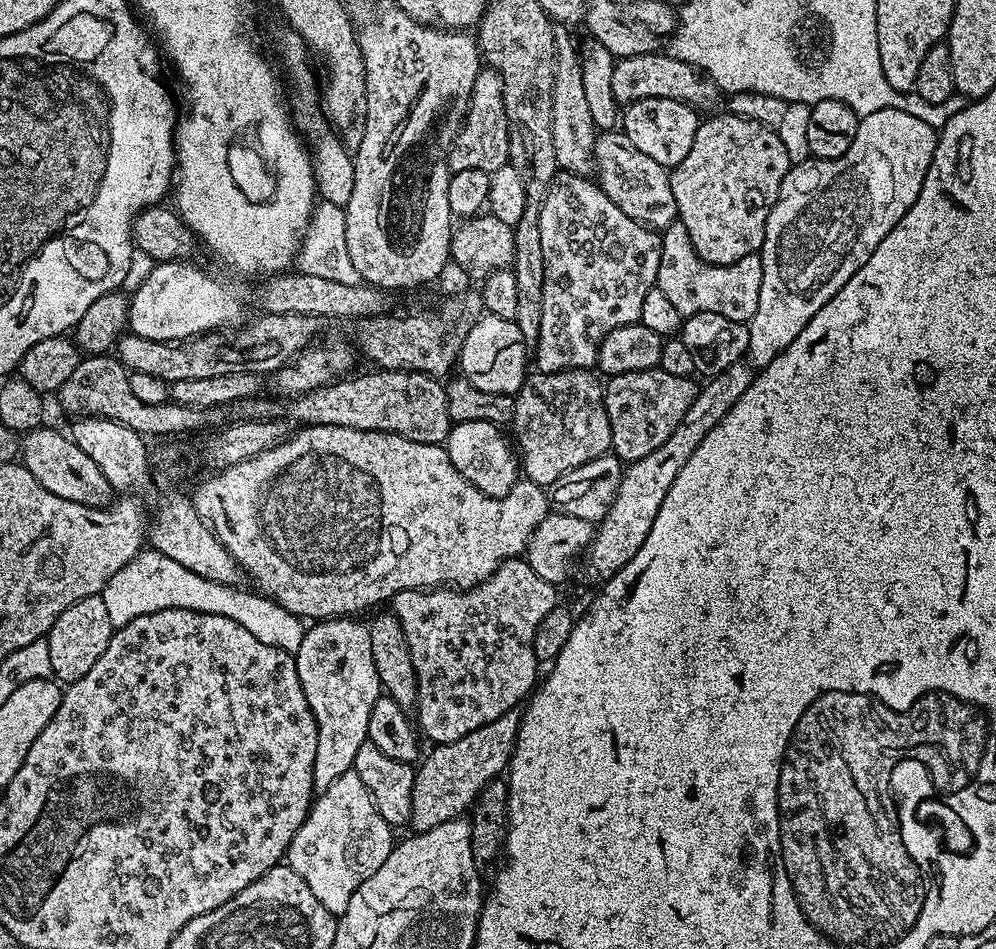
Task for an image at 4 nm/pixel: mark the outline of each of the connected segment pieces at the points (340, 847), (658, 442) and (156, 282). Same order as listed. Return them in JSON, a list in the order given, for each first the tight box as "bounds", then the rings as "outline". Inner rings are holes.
[{"bounds":[286,772,394,918],"outline":[[[347,772],[315,797],[307,818],[290,842],[286,864],[295,870],[302,882],[306,882],[306,886],[310,886],[310,894],[314,894],[314,898],[318,898],[318,902],[322,902],[322,906],[326,906],[326,910],[330,910],[333,917],[339,918],[346,906],[350,906],[354,890],[358,890],[358,886],[362,886],[362,882],[366,882],[366,878],[370,878],[370,874],[378,870],[382,862],[386,862],[394,847],[392,835],[392,825],[382,818],[382,814],[378,814],[366,786],[362,786],[362,778],[358,778],[356,772]]]},{"bounds":[604,366,698,462],"outline":[[[659,366],[618,374],[607,381],[604,409],[610,422],[611,451],[621,462],[646,458],[650,450],[658,450],[658,446],[662,446],[662,442],[674,434],[696,397],[698,384],[694,381],[692,376],[668,374]]]},{"bounds":[128,260,241,340],"outline":[[[166,260],[155,265],[156,268],[140,285],[136,288],[136,293],[131,293],[130,303],[128,305],[128,323],[131,335],[141,336],[142,338],[150,338],[151,340],[189,340],[192,336],[202,336],[205,332],[214,332],[217,330],[227,329],[229,326],[236,326],[241,323],[240,317],[240,300],[223,284],[220,280],[215,280],[208,272],[203,272],[198,265],[192,264],[196,262],[185,262],[182,260]]]}]

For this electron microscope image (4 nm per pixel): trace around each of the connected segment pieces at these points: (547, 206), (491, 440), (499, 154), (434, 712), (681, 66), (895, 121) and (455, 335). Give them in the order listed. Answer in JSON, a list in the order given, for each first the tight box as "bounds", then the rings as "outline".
[{"bounds":[534,171,660,372],"outline":[[[561,171],[548,185],[540,211],[542,226],[542,320],[534,345],[537,372],[565,372],[571,368],[596,368],[600,339],[618,326],[635,324],[642,314],[642,301],[656,282],[660,261],[660,236],[653,229],[626,218],[610,198],[584,174]]]},{"bounds":[445,421,520,498],"outline":[[[488,421],[455,423],[445,441],[448,456],[460,474],[480,489],[486,496],[501,498],[516,484],[520,476],[520,464],[511,441],[502,434],[503,429]]]},{"bounds":[448,66,508,174],"outline":[[[484,66],[481,67],[474,82],[474,90],[468,103],[468,113],[464,115],[463,125],[448,151],[448,170],[449,173],[454,173],[475,169],[491,174],[506,163],[508,163],[508,123],[506,106],[502,102],[502,78],[493,68]]]},{"bounds":[390,558,557,745],"outline":[[[513,558],[503,560],[490,578],[472,588],[411,588],[392,597],[390,608],[402,622],[402,630],[406,630],[406,642],[416,671],[414,716],[417,716],[419,731],[423,735],[425,732],[433,745],[454,742],[478,730],[478,726],[494,722],[494,718],[517,707],[537,687],[538,661],[534,654],[534,638],[538,626],[557,607],[556,592],[553,585],[530,570],[527,559]]]},{"bounds":[614,51,722,110],"outline":[[[659,51],[617,59],[614,66],[614,98],[620,106],[646,98],[670,98],[688,104],[691,108],[703,110],[714,107],[720,99],[722,100],[722,93],[715,82],[705,76],[699,68]]]},{"bounds":[746,108,937,370],"outline":[[[887,108],[863,117],[857,123],[854,142],[850,142],[850,150],[846,150],[846,154],[842,154],[833,160],[809,158],[800,164],[792,164],[789,167],[786,178],[778,190],[778,198],[770,210],[770,218],[766,218],[764,244],[758,253],[762,262],[762,290],[758,290],[758,310],[754,310],[754,314],[746,322],[748,326],[746,360],[747,363],[752,365],[753,369],[759,370],[775,365],[778,354],[784,353],[786,346],[792,345],[794,338],[798,338],[802,334],[802,330],[808,327],[808,323],[814,320],[816,315],[822,312],[833,298],[839,297],[841,290],[848,286],[848,281],[853,279],[856,273],[871,261],[874,250],[880,247],[882,238],[886,238],[886,234],[890,234],[893,226],[904,217],[906,210],[918,198],[918,190],[922,190],[926,170],[930,166],[932,155],[936,149],[937,135],[937,129],[926,126],[926,122],[922,122],[922,118],[914,118],[914,114],[906,114],[897,108]]]},{"bounds":[355,291,485,378],"outline":[[[479,291],[464,292],[461,296],[452,296],[444,304],[444,312],[428,312],[425,316],[388,316],[389,314],[371,315],[367,319],[361,319],[355,323],[356,340],[355,347],[368,360],[373,360],[373,365],[390,371],[421,372],[424,375],[444,378],[455,369],[458,364],[460,348],[464,344],[466,334],[485,315],[484,303]]]}]

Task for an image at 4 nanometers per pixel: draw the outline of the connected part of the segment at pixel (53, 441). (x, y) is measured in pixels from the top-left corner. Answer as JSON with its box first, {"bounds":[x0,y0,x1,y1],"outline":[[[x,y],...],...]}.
{"bounds":[22,428,114,508],"outline":[[[36,428],[22,440],[22,463],[38,478],[38,482],[50,494],[58,494],[63,500],[73,500],[88,508],[108,508],[113,503],[114,490],[106,480],[106,474],[67,435],[52,428]]]}

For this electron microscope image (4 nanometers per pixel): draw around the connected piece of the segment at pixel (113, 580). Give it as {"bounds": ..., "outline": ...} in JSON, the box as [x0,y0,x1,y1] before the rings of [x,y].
{"bounds":[102,550,305,654],"outline":[[[141,550],[133,560],[126,562],[126,566],[122,566],[122,570],[118,570],[118,574],[108,579],[102,595],[113,629],[134,622],[136,616],[154,614],[158,610],[194,610],[230,618],[238,622],[238,626],[250,630],[258,642],[266,642],[266,646],[278,646],[295,654],[298,646],[302,646],[305,621],[259,591],[243,592],[244,590],[240,586],[231,588],[222,582],[202,578],[202,574],[186,570],[186,566],[174,562],[174,558],[166,558],[166,554],[161,552]]]}

